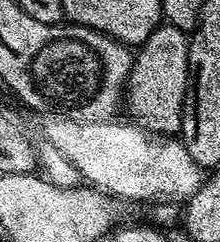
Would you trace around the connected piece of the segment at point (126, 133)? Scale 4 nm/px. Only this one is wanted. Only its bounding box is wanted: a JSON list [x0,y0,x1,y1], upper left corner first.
[42,114,204,201]

